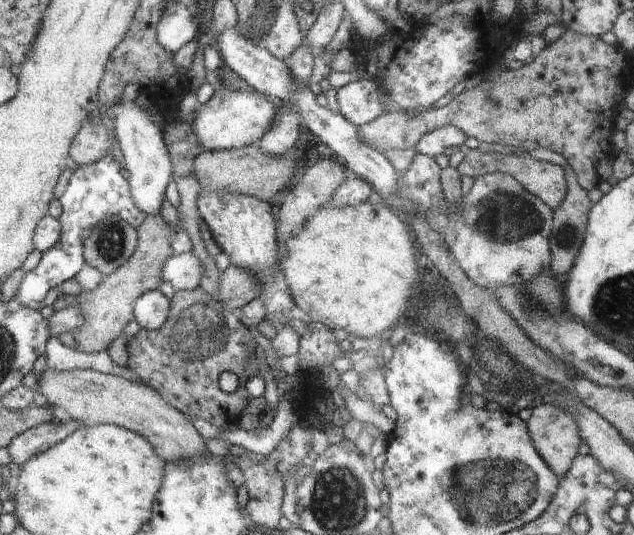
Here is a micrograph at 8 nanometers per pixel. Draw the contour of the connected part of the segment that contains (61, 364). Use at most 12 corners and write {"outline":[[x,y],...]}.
{"outline":[[57,336],[46,344],[47,368],[89,369],[142,382],[129,366],[119,366],[106,350],[83,352]]}

